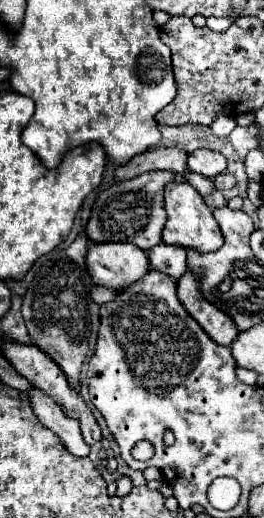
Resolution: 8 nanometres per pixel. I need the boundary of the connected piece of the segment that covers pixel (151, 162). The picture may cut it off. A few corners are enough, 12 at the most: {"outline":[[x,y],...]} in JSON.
{"outline":[[154,147],[116,169],[116,181],[148,171],[186,173],[188,153],[180,147]]}

